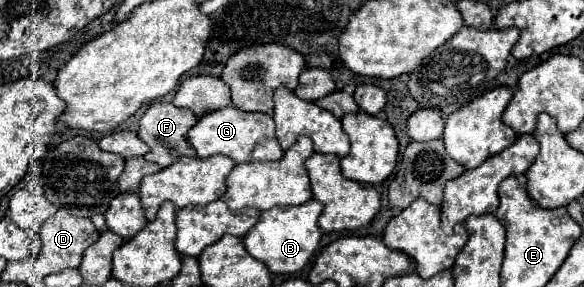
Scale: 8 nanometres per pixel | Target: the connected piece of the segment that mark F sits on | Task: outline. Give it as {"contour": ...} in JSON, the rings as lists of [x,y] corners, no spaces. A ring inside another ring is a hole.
{"contour":[[[155,102],[147,108],[147,112],[143,114],[141,122],[139,122],[139,138],[147,142],[149,152],[143,156],[147,162],[155,162],[161,168],[167,168],[169,164],[173,164],[177,158],[181,156],[195,156],[193,146],[187,142],[187,132],[189,128],[193,128],[197,122],[197,116],[187,110],[187,108],[177,108],[171,102]]]}

